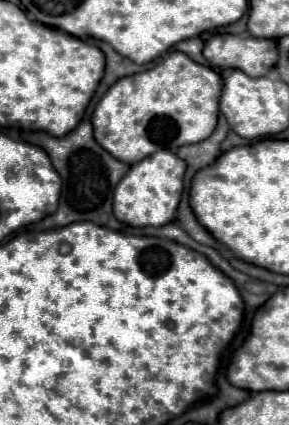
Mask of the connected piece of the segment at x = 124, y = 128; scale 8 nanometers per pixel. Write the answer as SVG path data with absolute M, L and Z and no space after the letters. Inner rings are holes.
M173 51L153 69L121 77L107 89L91 117L93 135L107 153L133 165L159 149L177 151L181 145L207 139L217 125L219 97L221 77L211 67Z

